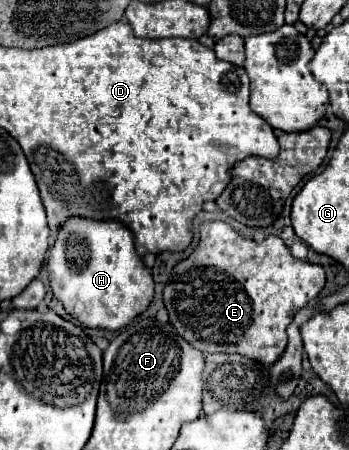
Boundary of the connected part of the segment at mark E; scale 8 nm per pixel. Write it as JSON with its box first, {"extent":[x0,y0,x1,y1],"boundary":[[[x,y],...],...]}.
{"extent":[164,222,324,366],"boundary":[[[206,222],[200,226],[200,244],[196,250],[188,256],[188,260],[172,268],[170,282],[164,286],[164,304],[170,316],[170,324],[196,350],[242,354],[270,366],[282,356],[288,344],[286,328],[294,314],[312,298],[316,298],[324,284],[324,268],[292,258],[290,250],[278,236],[268,236],[264,242],[254,242],[242,238],[226,222]]]}

